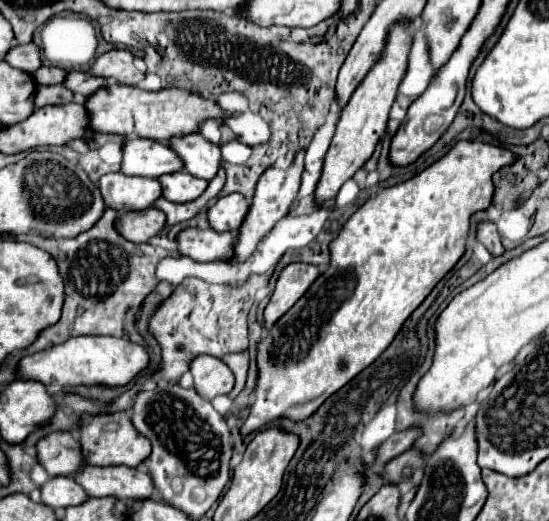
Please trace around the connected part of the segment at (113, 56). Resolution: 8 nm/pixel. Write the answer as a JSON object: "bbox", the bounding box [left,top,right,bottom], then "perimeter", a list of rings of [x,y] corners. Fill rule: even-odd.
{"bbox":[91,49,143,85],"perimeter":[[[113,49],[99,55],[91,65],[91,75],[105,77],[123,85],[137,85],[143,79],[143,73],[137,71],[133,65],[133,55],[121,49]]]}

